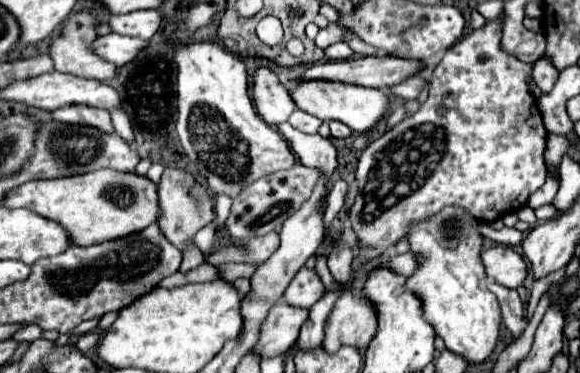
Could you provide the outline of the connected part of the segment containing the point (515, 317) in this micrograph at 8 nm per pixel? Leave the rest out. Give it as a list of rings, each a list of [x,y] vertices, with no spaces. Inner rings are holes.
[[[489,283],[489,291],[497,295],[499,307],[503,311],[503,323],[507,325],[507,329],[513,333],[515,339],[521,337],[521,333],[527,327],[527,319],[525,319],[523,303],[521,303],[517,291],[507,289],[503,285],[497,285],[497,283]]]

